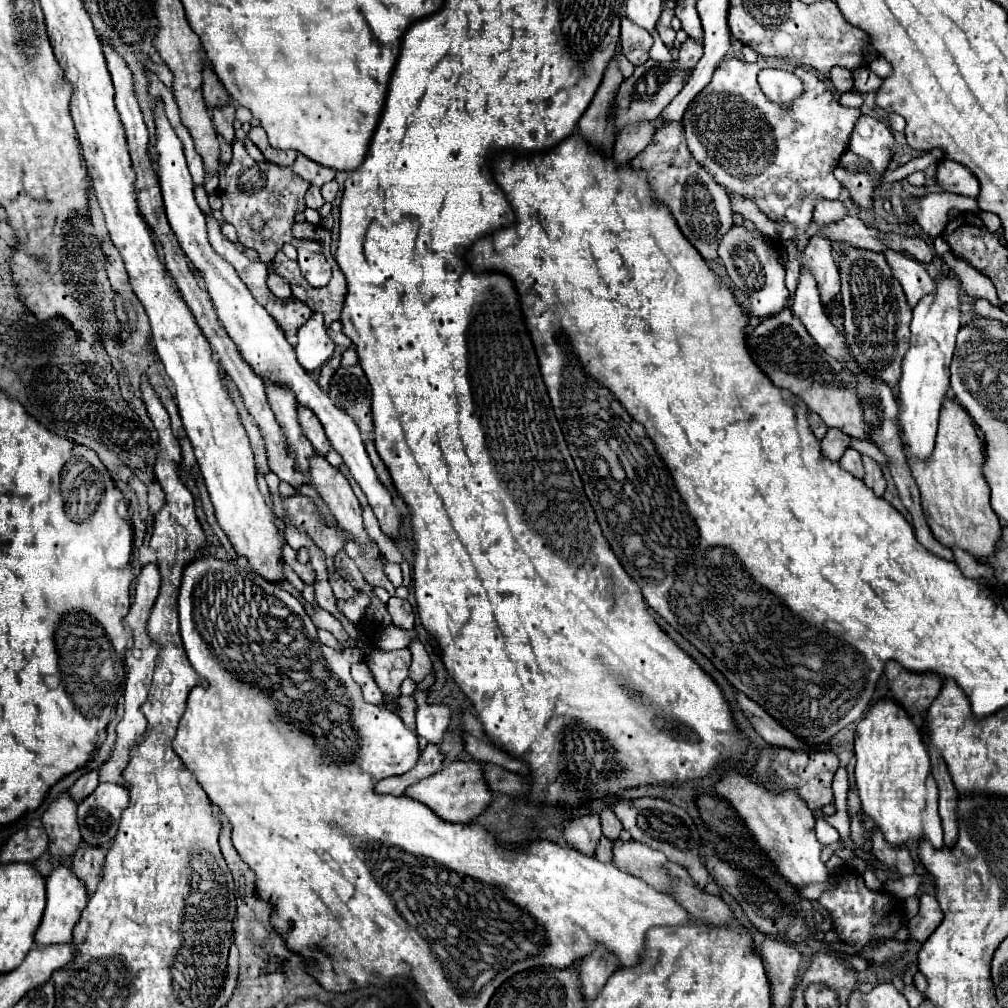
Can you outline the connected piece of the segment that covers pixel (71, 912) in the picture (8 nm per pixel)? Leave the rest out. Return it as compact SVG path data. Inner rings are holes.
M60 863L60 865L54 865L54 869L50 871L50 875L46 879L46 891L48 891L46 893L46 909L44 909L42 923L36 931L36 943L50 945L50 943L72 941L74 925L78 923L78 917L88 901L88 891L86 891L82 879L68 865Z

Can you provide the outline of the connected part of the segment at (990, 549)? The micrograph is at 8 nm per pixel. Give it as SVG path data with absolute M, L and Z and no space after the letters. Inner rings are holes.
M944 399L936 447L928 461L908 457L908 465L922 497L922 509L934 537L944 547L960 547L976 559L998 551L1002 525L990 507L990 487L984 479L984 441L978 437L972 419L962 405Z

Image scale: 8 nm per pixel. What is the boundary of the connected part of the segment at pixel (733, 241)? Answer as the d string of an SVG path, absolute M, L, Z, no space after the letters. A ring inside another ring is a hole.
M740 223L732 227L732 231L728 231L718 247L718 255L722 259L722 263L726 265L726 271L732 279L732 283L744 291L748 295L750 305L748 305L748 315L750 317L770 317L776 315L784 309L784 303L788 299L788 289L784 285L784 265L780 261L778 253L772 253L770 245L766 245L766 241L752 237Z

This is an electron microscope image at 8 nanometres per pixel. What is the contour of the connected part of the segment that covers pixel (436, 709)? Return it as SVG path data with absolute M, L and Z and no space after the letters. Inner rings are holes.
M418 701L416 707L416 729L418 735L430 743L440 743L450 723L450 709L446 705L428 705Z

